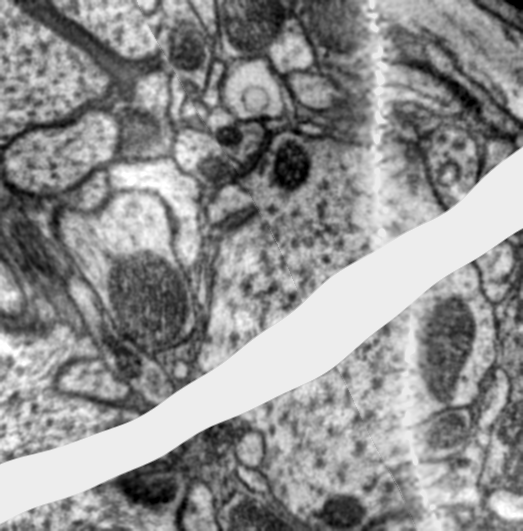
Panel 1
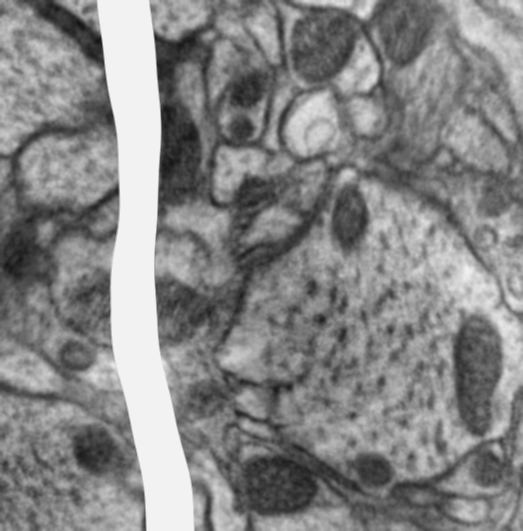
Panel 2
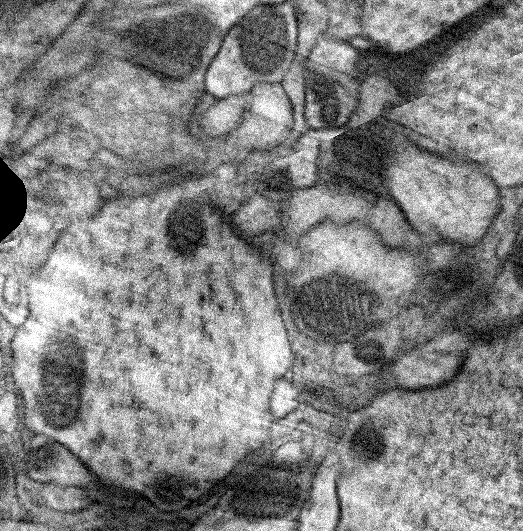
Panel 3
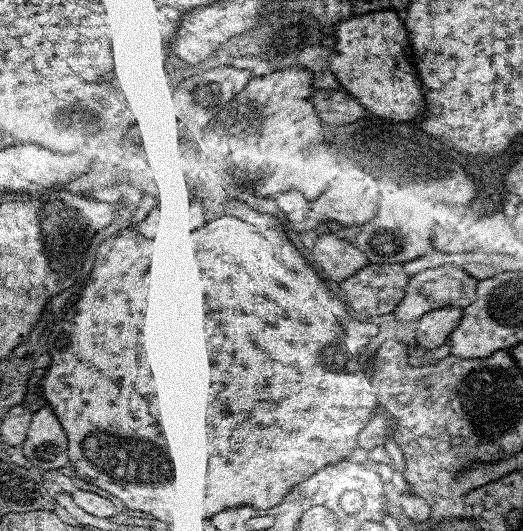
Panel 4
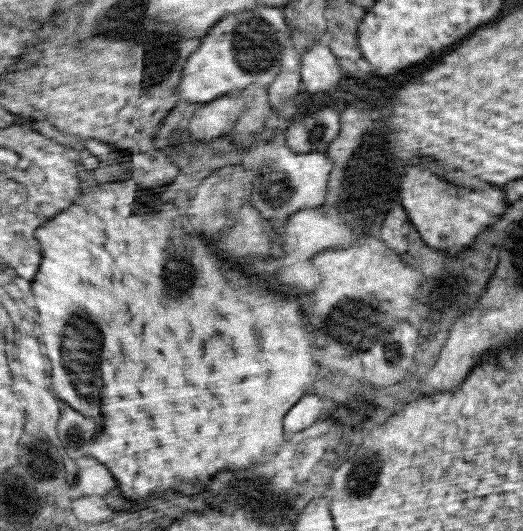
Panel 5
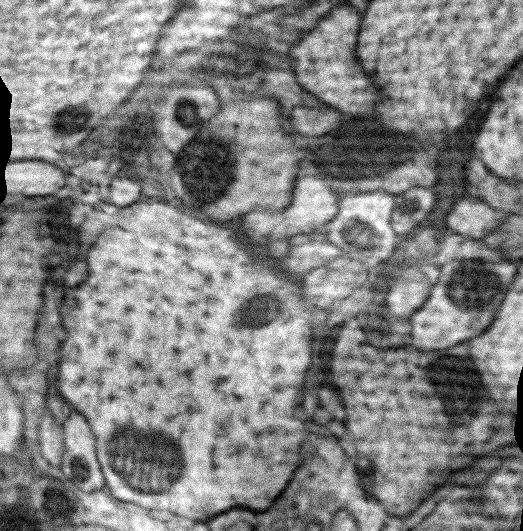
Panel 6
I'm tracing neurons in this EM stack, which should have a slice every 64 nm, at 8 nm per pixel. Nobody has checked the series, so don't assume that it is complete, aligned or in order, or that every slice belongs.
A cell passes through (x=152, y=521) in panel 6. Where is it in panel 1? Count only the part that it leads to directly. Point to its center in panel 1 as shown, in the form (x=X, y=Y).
(x=497, y=397)

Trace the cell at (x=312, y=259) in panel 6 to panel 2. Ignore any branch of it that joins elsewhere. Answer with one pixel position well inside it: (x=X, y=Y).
(x=274, y=225)

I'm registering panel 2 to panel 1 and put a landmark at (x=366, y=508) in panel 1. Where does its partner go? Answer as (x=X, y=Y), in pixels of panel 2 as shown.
(x=395, y=467)

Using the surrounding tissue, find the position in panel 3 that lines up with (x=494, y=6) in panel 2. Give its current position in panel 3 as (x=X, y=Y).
(x=44, y=35)

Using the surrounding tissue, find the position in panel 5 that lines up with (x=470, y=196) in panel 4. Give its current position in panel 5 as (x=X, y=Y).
(x=355, y=104)

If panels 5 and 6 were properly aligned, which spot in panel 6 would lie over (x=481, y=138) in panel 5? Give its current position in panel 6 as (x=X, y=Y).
(x=411, y=36)

